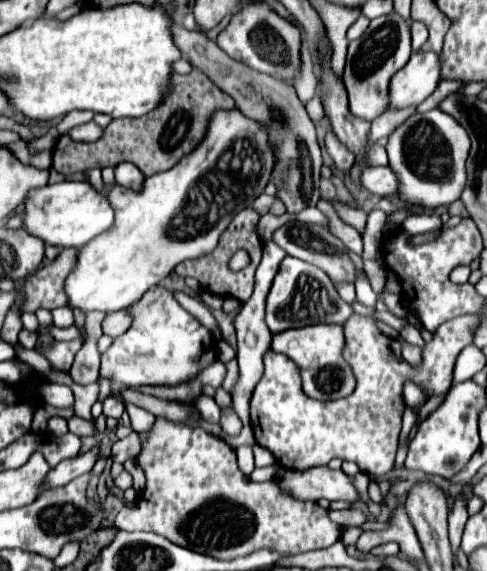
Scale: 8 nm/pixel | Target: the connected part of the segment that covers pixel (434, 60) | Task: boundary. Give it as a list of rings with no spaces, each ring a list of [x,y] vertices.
[[[412,53],[410,61],[390,81],[390,107],[420,105],[440,83],[442,53]]]

